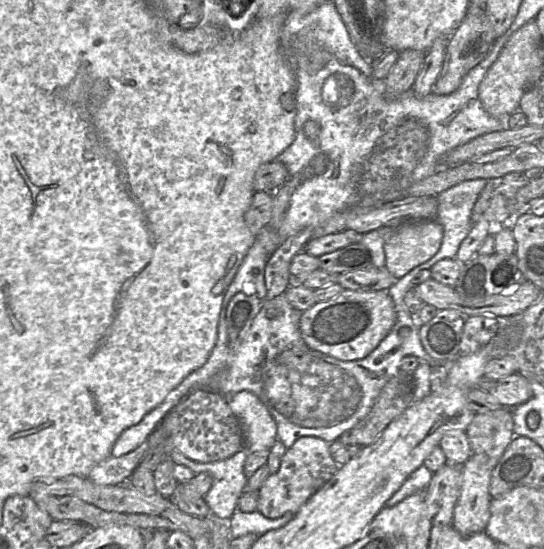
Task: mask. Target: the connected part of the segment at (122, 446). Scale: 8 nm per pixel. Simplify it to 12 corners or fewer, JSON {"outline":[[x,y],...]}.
{"outline":[[172,399],[121,433],[111,450],[120,457],[137,449],[177,405]]}

